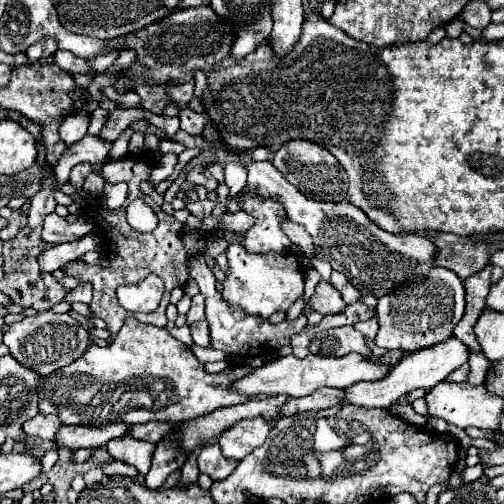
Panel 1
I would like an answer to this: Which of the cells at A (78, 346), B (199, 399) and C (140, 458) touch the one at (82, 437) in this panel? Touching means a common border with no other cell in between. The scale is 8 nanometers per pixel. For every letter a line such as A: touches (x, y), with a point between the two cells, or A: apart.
A: apart
B: touches (96, 426)
C: touches (113, 438)

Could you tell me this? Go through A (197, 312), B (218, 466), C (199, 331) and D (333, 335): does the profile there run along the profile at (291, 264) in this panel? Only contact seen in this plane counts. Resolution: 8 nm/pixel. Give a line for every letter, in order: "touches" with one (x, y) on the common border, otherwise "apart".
A: apart
B: apart
C: apart
D: apart

